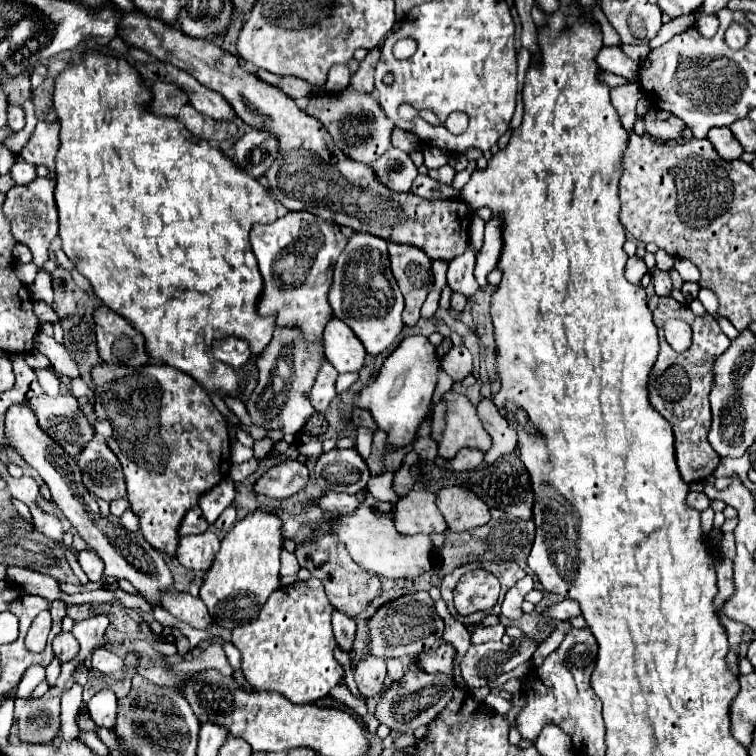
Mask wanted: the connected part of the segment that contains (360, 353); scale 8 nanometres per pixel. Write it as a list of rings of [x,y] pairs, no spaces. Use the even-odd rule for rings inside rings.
[[[338,318],[330,320],[324,330],[324,354],[340,372],[358,372],[364,364],[366,350],[356,334]]]

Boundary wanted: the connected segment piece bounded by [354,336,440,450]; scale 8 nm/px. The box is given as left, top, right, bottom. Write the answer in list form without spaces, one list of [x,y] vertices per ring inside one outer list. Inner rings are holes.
[[[406,336],[400,346],[386,358],[374,382],[368,382],[358,390],[354,406],[368,410],[376,422],[376,428],[386,432],[386,450],[398,450],[408,446],[420,428],[420,424],[432,414],[432,396],[440,374],[440,360],[436,346],[426,336]]]

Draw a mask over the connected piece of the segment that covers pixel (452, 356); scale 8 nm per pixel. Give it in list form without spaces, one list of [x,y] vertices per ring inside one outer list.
[[[452,346],[442,358],[442,370],[452,380],[462,380],[472,372],[472,354],[466,346]]]

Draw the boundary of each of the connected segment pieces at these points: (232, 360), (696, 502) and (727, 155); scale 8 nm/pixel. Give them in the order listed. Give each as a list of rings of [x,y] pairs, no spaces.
[[[234,336],[214,342],[212,354],[214,354],[214,358],[222,360],[224,364],[228,364],[232,368],[242,368],[252,358],[256,358],[256,354],[252,354],[252,350],[250,350],[250,344],[242,338],[234,338]]]
[[[690,492],[688,494],[688,504],[690,506],[694,506],[696,510],[706,510],[706,508],[710,508],[710,504],[712,504],[712,500],[704,494],[704,492]]]
[[[712,128],[708,134],[708,140],[714,144],[714,150],[724,160],[738,160],[744,152],[744,148],[734,138],[730,128]]]

